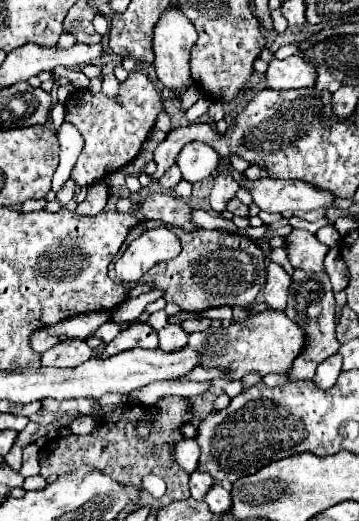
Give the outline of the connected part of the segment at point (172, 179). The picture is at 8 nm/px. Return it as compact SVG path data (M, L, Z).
M172 165L172 167L164 173L164 177L160 179L160 185L162 185L164 189L172 189L172 187L176 187L176 185L180 183L180 179L182 179L180 169L178 169L176 165Z

